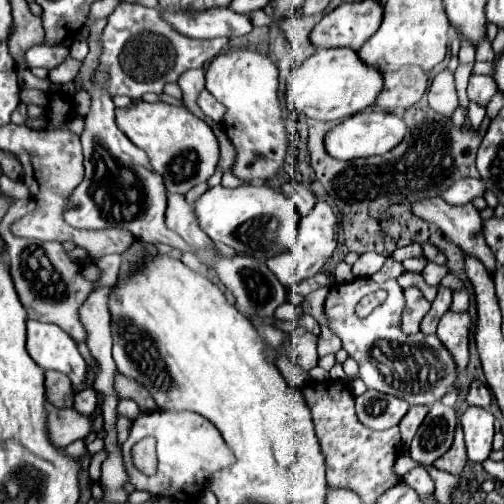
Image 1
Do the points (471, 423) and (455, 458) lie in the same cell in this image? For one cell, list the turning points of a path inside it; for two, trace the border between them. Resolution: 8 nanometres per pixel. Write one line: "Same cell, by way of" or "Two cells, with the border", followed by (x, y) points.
Two cells, with the border (459, 426), (462, 428), (464, 434), (464, 443), (466, 446), (468, 460)

